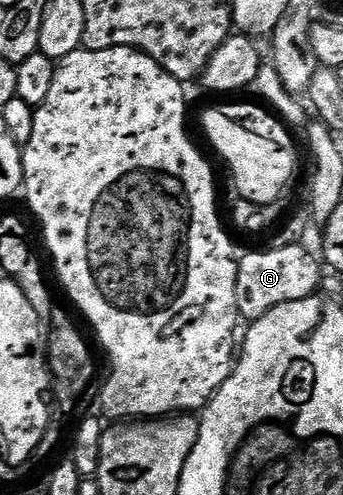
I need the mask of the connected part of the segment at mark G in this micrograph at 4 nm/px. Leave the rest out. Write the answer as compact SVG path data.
M270 246L269 251L249 251L237 260L237 280L235 281L235 301L237 313L242 320L252 321L263 317L271 309L287 301L299 301L314 294L321 283L321 267L318 256L305 248Z

